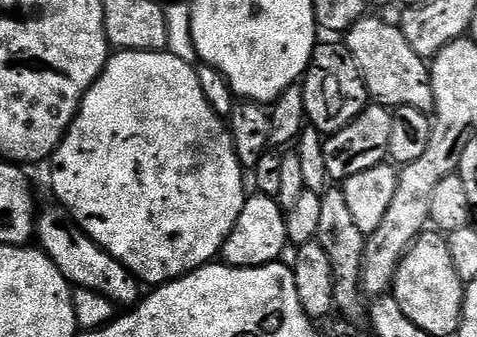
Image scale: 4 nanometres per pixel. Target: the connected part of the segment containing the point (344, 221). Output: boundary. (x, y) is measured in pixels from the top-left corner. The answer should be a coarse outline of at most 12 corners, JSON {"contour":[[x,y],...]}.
{"contour":[[340,186],[320,192],[319,233],[333,266],[333,305],[364,320],[367,236]]}

